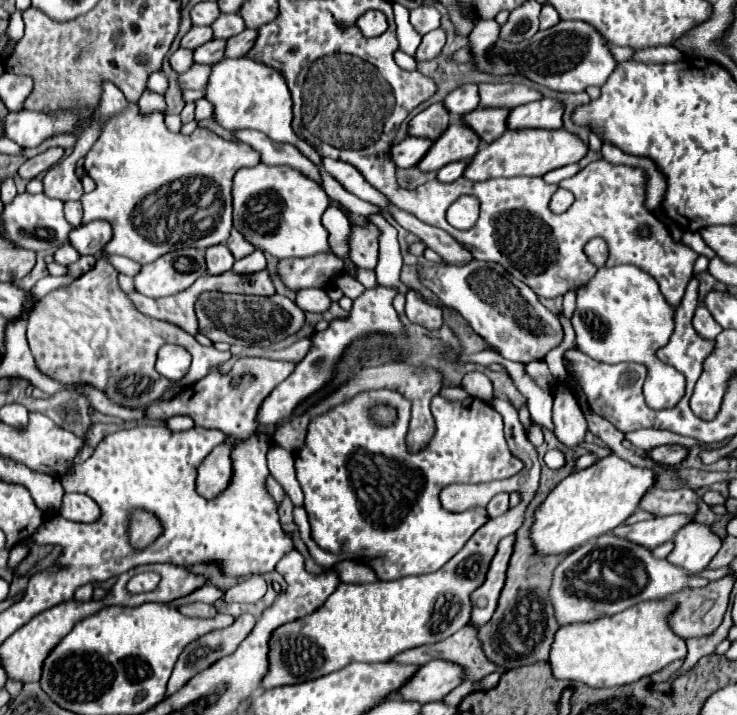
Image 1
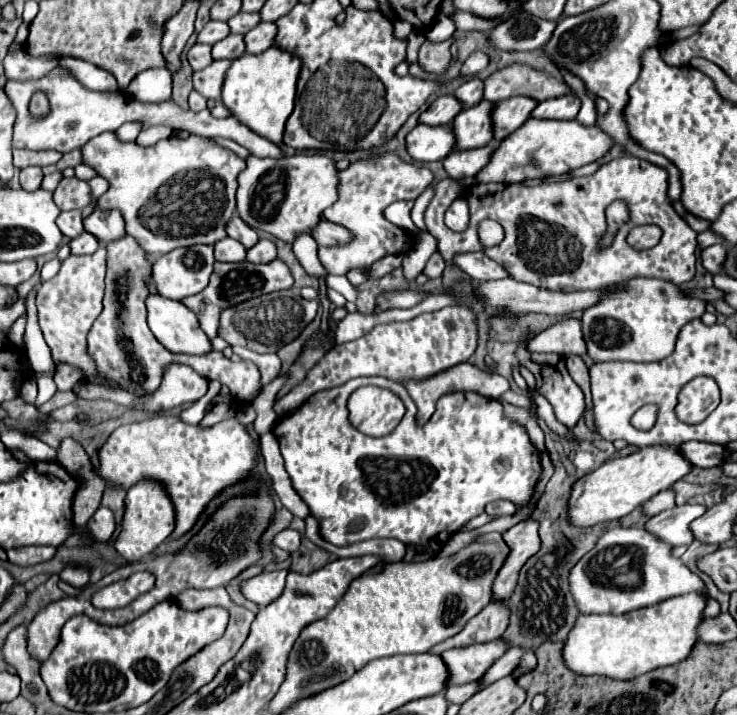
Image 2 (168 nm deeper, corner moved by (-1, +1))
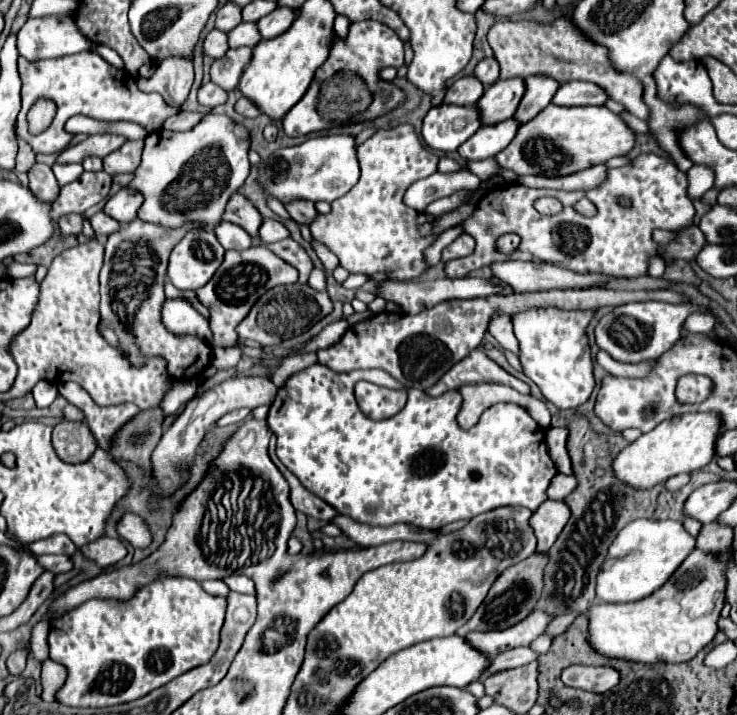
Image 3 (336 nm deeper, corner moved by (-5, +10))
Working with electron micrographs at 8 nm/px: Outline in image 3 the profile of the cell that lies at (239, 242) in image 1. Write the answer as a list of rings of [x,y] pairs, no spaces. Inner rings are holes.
[[[237,192],[237,194],[233,194],[233,198],[229,198],[225,212],[223,212],[223,220],[239,224],[243,230],[247,230],[255,238],[263,218],[261,218],[259,210],[243,194]]]

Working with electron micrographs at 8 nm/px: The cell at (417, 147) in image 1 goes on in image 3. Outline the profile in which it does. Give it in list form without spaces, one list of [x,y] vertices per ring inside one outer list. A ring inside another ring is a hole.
[[[439,104],[433,106],[423,120],[423,138],[429,148],[441,152],[457,150],[465,140],[469,140],[481,128],[479,106],[457,106]],[[465,118],[467,126],[455,130],[455,120]]]

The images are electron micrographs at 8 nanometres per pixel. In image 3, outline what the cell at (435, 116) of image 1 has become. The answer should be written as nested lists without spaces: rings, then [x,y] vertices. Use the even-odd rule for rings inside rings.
[[[463,76],[463,78],[455,80],[449,86],[447,96],[445,96],[443,102],[471,106],[471,104],[475,104],[483,96],[483,92],[485,92],[485,86],[475,76]]]

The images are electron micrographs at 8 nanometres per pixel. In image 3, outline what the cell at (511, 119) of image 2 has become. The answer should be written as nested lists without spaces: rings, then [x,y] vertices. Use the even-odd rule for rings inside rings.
[[[529,76],[525,78],[527,84],[527,92],[515,112],[515,118],[525,124],[531,118],[535,118],[545,106],[551,104],[555,90],[559,90],[559,82],[555,78],[549,76]]]

